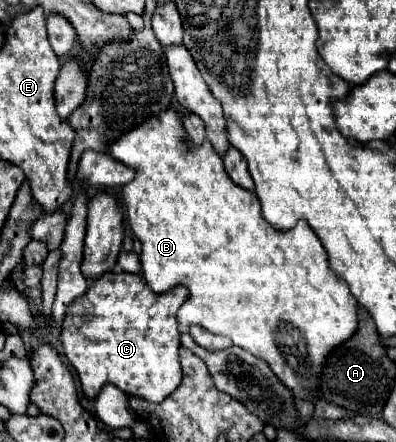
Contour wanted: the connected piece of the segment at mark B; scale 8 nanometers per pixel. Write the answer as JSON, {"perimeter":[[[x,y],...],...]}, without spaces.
{"perimeter":[[[168,108],[164,112],[158,114],[158,118],[150,118],[148,122],[132,128],[128,134],[122,134],[118,142],[114,142],[110,146],[110,154],[120,160],[122,164],[136,168],[136,178],[126,184],[122,188],[122,198],[128,210],[128,222],[132,232],[136,234],[136,238],[142,242],[142,272],[144,278],[148,282],[148,286],[154,292],[168,292],[170,288],[186,286],[190,290],[190,296],[178,310],[178,324],[180,330],[188,330],[192,324],[212,332],[212,334],[220,334],[220,336],[228,336],[232,338],[232,342],[248,352],[252,352],[256,358],[268,362],[270,370],[276,374],[276,378],[294,394],[294,398],[298,400],[308,400],[308,402],[316,402],[318,400],[318,380],[322,374],[322,366],[326,366],[326,358],[332,354],[332,350],[336,346],[340,346],[342,342],[346,342],[346,338],[354,336],[354,330],[358,330],[358,302],[356,298],[350,294],[346,282],[336,276],[330,266],[328,266],[328,254],[324,250],[324,246],[320,246],[320,240],[312,234],[312,228],[300,220],[292,230],[288,232],[278,232],[274,230],[264,218],[262,218],[262,210],[260,210],[260,200],[254,192],[248,192],[240,186],[236,186],[222,164],[222,158],[212,150],[212,146],[208,142],[204,142],[202,146],[194,146],[186,134],[186,130],[182,128],[182,120],[180,116]]]}

